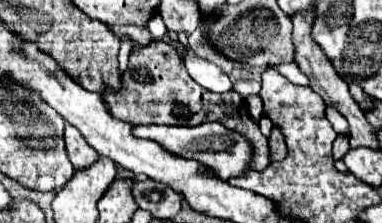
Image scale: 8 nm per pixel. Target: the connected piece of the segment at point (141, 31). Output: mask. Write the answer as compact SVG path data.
M109 26L113 32L117 32L117 36L131 36L133 38L133 48L137 48L139 44L147 44L151 40L151 34L145 26Z

